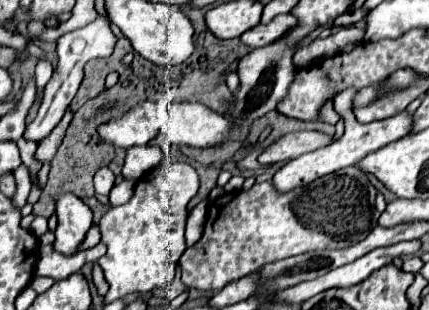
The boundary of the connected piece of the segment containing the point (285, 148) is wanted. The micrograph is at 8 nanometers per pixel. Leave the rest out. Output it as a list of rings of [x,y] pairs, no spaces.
[[[292,132],[286,136],[276,138],[266,152],[258,156],[260,164],[276,164],[276,162],[288,162],[296,156],[302,156],[306,152],[314,152],[326,144],[330,144],[332,138],[322,132]]]

